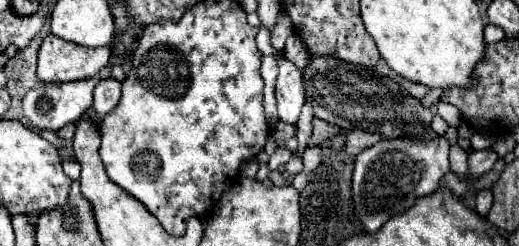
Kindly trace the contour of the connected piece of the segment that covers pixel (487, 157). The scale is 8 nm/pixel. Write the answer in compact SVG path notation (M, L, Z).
M484 149L484 151L472 151L468 155L468 167L470 167L470 177L480 177L482 173L490 171L494 163L498 161L496 151Z

